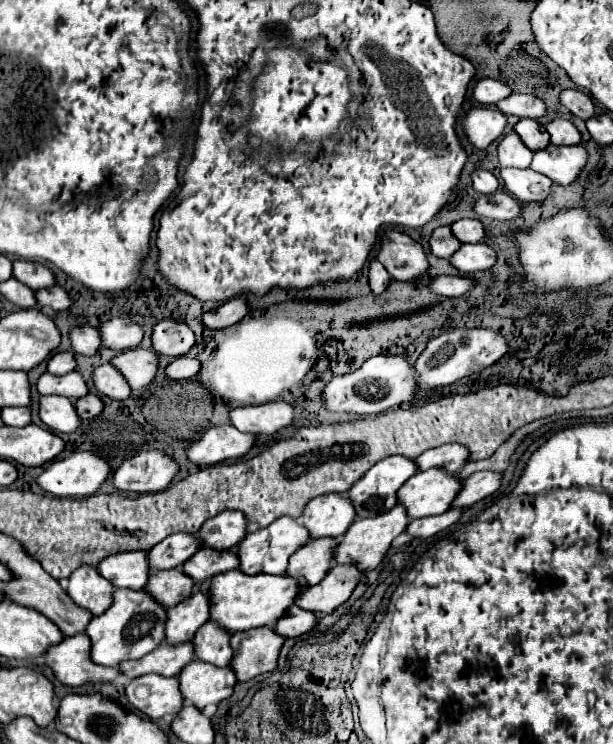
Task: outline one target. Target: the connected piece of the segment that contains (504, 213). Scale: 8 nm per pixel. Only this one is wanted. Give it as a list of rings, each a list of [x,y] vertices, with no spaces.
[[[498,191],[498,193],[492,193],[492,195],[480,197],[474,211],[482,217],[508,221],[508,219],[514,219],[522,211],[522,205],[512,195]]]

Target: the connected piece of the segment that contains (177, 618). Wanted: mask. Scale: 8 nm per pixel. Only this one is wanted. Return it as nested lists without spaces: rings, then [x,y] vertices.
[[[196,591],[176,607],[168,609],[166,621],[166,641],[168,643],[182,643],[192,641],[196,629],[200,629],[210,619],[212,601],[208,595]]]

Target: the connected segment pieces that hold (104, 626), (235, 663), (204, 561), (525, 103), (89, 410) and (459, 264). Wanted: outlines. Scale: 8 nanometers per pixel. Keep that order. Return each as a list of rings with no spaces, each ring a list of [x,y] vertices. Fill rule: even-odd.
[[[116,589],[114,603],[100,617],[92,617],[86,635],[92,639],[92,661],[106,667],[116,667],[126,659],[140,659],[164,641],[166,607],[156,603],[144,589]]]
[[[256,627],[248,631],[232,633],[232,669],[236,671],[238,681],[248,681],[256,675],[276,669],[278,655],[284,645],[284,637],[272,627]]]
[[[202,547],[196,555],[192,555],[184,563],[182,571],[186,575],[190,575],[194,581],[206,581],[206,579],[212,579],[218,573],[238,569],[238,567],[240,567],[240,559],[236,559],[234,549],[218,551],[218,549]]]
[[[512,93],[508,99],[502,99],[498,103],[498,109],[506,115],[516,115],[520,119],[542,119],[548,115],[546,103],[536,95]]]
[[[88,393],[86,397],[82,397],[82,399],[76,401],[76,411],[78,411],[78,415],[80,415],[82,419],[92,419],[92,417],[100,415],[102,409],[104,409],[104,403],[102,403],[102,399],[100,399],[98,395],[94,395],[94,393]]]
[[[476,243],[476,245],[462,245],[454,255],[452,255],[452,265],[460,269],[462,273],[476,273],[490,269],[496,263],[498,251],[486,243]]]

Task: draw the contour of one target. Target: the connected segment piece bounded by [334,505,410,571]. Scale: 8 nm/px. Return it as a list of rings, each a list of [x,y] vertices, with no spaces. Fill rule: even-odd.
[[[396,505],[394,509],[390,509],[384,515],[356,519],[352,523],[352,527],[342,535],[342,541],[336,547],[336,553],[334,553],[336,563],[354,563],[360,571],[370,571],[370,569],[378,567],[384,561],[384,557],[388,555],[388,549],[390,549],[390,543],[394,541],[394,537],[400,535],[402,531],[406,531],[408,523],[410,523],[408,513],[404,513],[404,509],[400,509],[400,505]]]

